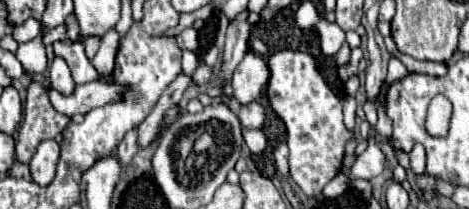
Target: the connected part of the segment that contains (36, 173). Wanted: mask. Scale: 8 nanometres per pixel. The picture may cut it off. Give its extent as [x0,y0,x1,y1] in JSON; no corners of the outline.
[29,139,59,187]

